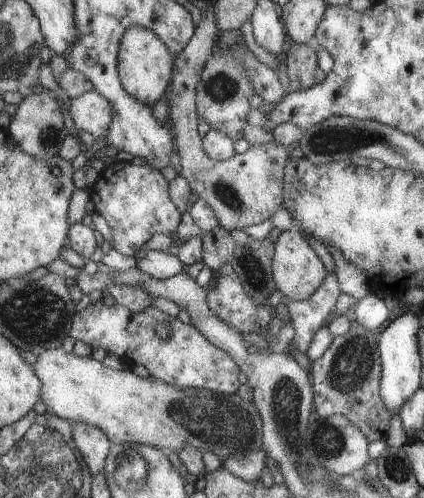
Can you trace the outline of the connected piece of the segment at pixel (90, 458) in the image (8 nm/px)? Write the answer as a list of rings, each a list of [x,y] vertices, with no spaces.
[[[83,422],[71,423],[71,427],[73,442],[89,468],[89,474],[101,474],[111,449],[109,438],[99,428]]]

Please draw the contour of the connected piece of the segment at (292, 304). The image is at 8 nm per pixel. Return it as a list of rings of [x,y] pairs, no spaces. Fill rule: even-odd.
[[[329,273],[325,277],[324,284],[312,295],[301,301],[290,301],[285,305],[290,324],[293,326],[295,336],[289,343],[291,350],[297,350],[304,354],[308,350],[310,341],[317,331],[317,328],[323,324],[325,316],[331,312],[335,298],[339,296],[339,284],[336,276]]]

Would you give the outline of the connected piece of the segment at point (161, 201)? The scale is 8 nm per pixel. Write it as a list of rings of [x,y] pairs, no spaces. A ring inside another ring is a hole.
[[[112,159],[105,163],[88,193],[93,212],[103,217],[111,230],[113,249],[122,255],[134,257],[153,234],[161,232],[171,236],[179,224],[181,214],[169,199],[168,181],[161,171],[151,166],[137,166],[137,162]]]

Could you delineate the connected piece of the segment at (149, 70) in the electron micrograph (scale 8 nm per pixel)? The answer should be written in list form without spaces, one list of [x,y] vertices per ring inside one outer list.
[[[141,26],[128,28],[120,40],[120,50],[116,71],[119,72],[120,83],[137,102],[152,107],[157,98],[165,92],[171,78],[171,56],[159,38],[152,31]]]

